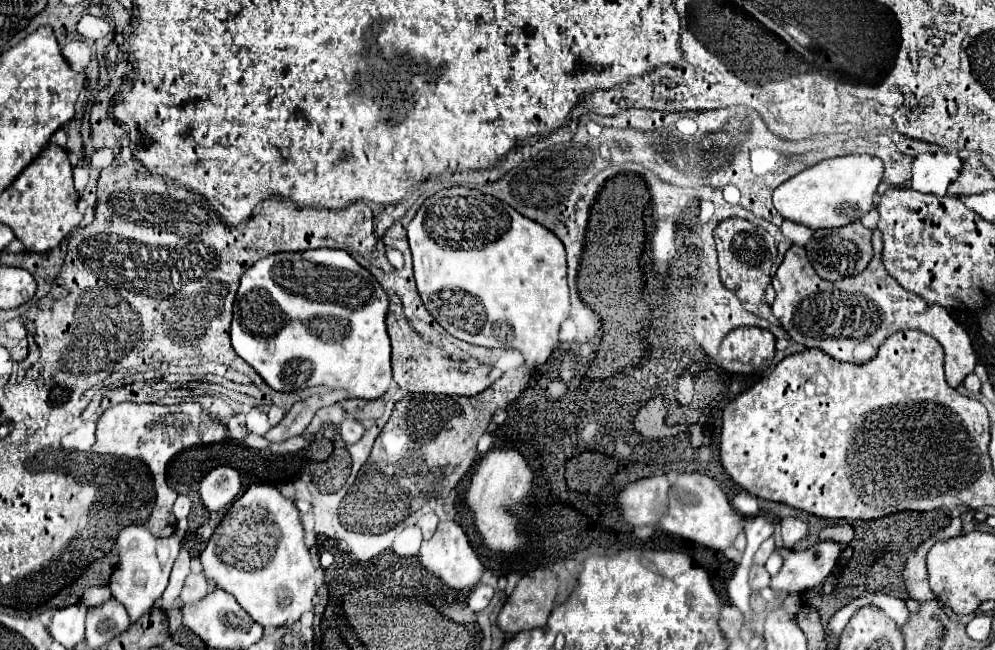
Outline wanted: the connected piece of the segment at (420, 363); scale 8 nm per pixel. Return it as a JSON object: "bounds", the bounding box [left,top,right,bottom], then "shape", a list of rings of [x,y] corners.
{"bounds":[387,310,501,396],"shape":[[[401,310],[387,312],[387,332],[393,346],[393,380],[399,388],[407,392],[421,392],[421,394],[447,394],[447,396],[477,396],[485,388],[489,388],[497,378],[501,378],[499,368],[491,366],[475,366],[469,368],[465,362],[455,362],[439,354],[439,350],[431,344],[425,344],[419,334],[415,334],[403,316]]]}

